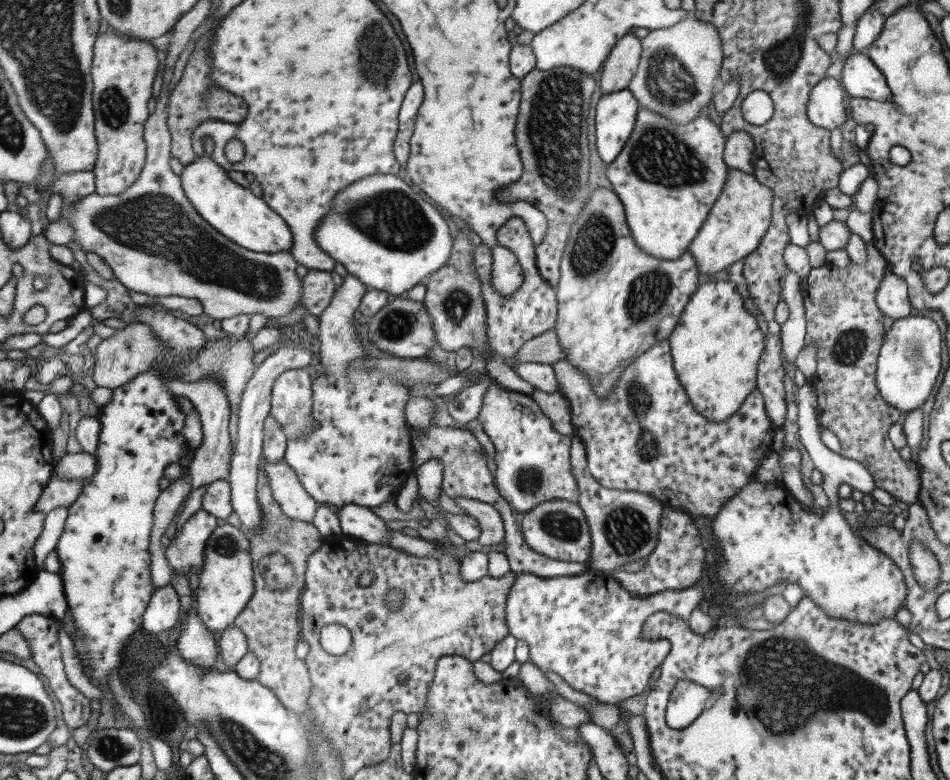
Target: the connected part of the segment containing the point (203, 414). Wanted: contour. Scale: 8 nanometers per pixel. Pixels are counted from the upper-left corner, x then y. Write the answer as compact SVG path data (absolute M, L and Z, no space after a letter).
M203 377L199 381L184 384L178 384L172 379L166 382L166 387L171 394L187 398L200 418L203 438L201 444L193 450L193 458L189 461L190 490L195 490L201 485L208 485L210 482L219 479L226 480L226 476L229 474L232 452L229 449L229 433L227 433L230 406L228 405L224 386L213 377Z

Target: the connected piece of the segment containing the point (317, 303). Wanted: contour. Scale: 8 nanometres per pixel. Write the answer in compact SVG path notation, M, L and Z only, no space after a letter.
M308 270L301 277L302 292L299 305L309 314L319 316L329 304L336 289L331 272L321 270Z

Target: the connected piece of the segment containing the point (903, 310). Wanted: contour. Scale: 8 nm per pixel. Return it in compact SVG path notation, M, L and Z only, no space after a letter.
M891 272L884 274L879 281L874 301L877 308L893 320L907 318L907 315L914 314L914 310L908 301L904 280Z

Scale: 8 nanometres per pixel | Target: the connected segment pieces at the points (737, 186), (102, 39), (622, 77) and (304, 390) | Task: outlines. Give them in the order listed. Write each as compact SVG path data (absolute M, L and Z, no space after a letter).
M727 168L721 194L687 247L687 251L695 260L698 274L705 274L707 278L713 277L716 272L726 270L731 264L743 260L755 251L770 226L773 196L772 191L767 189L767 186L761 186L753 174Z
M113 34L96 35L92 48L90 77L92 80L92 109L94 116L94 135L97 141L96 161L91 172L94 174L94 194L98 196L117 196L133 185L145 162L144 122L149 110L147 102L151 98L151 86L157 70L156 48L148 41L117 38Z
M627 34L619 38L601 66L599 90L602 94L627 89L635 74L640 52L640 39L635 38L635 35Z
M306 368L285 370L274 380L268 416L276 420L286 440L300 438L317 427L310 415L310 383Z

